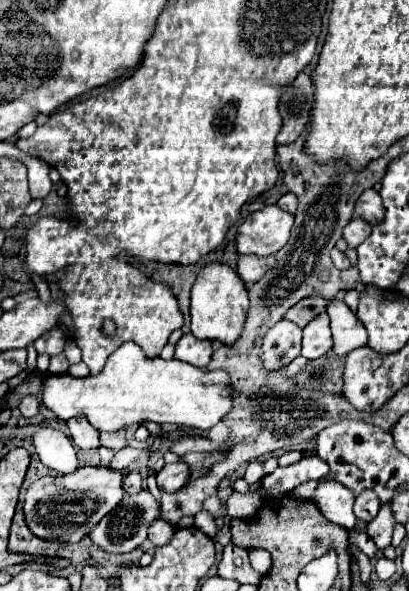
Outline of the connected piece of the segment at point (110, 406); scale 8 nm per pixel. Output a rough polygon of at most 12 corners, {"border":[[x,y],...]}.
{"border":[[123,343],[99,375],[49,375],[41,401],[99,431],[211,429],[227,371]]}

